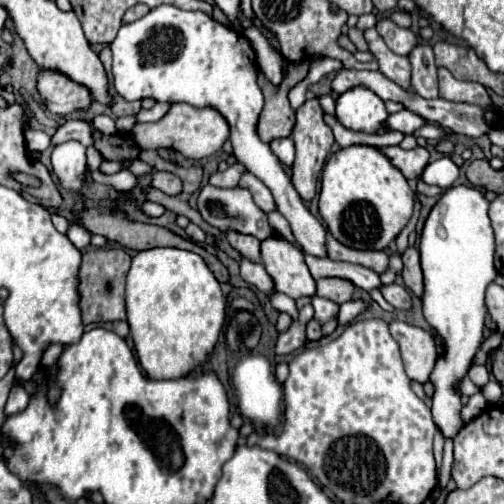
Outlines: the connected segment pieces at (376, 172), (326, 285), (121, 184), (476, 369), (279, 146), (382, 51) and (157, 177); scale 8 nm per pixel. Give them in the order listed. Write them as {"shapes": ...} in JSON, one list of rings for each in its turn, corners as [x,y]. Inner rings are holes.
{"shapes":[[[[350,145],[330,155],[322,171],[320,215],[328,231],[352,249],[386,249],[412,217],[414,193],[398,167],[378,149]]],[[[322,277],[318,279],[318,297],[326,297],[332,299],[334,303],[344,303],[352,299],[352,291],[354,285],[348,279],[340,279],[340,277]]],[[[87,167],[86,174],[91,174],[94,182],[110,185],[118,192],[126,192],[138,186],[137,177],[127,169],[107,175],[100,170],[92,171]]],[[[472,365],[470,371],[468,371],[468,377],[474,381],[474,385],[476,385],[478,389],[482,389],[482,387],[488,383],[490,373],[488,373],[488,369],[482,367],[482,365]]],[[[286,137],[286,139],[276,139],[276,141],[270,143],[270,147],[272,147],[274,155],[276,155],[286,167],[292,167],[292,163],[294,163],[294,141],[292,141],[290,137]]],[[[366,29],[364,31],[364,39],[368,43],[368,49],[370,53],[378,59],[380,63],[380,71],[392,79],[394,83],[398,83],[402,89],[410,89],[410,61],[408,57],[402,57],[402,55],[396,55],[392,53],[382,37],[378,35],[376,29]]],[[[154,171],[152,185],[166,195],[178,195],[182,191],[182,181],[174,173],[166,173],[166,171]]]]}

